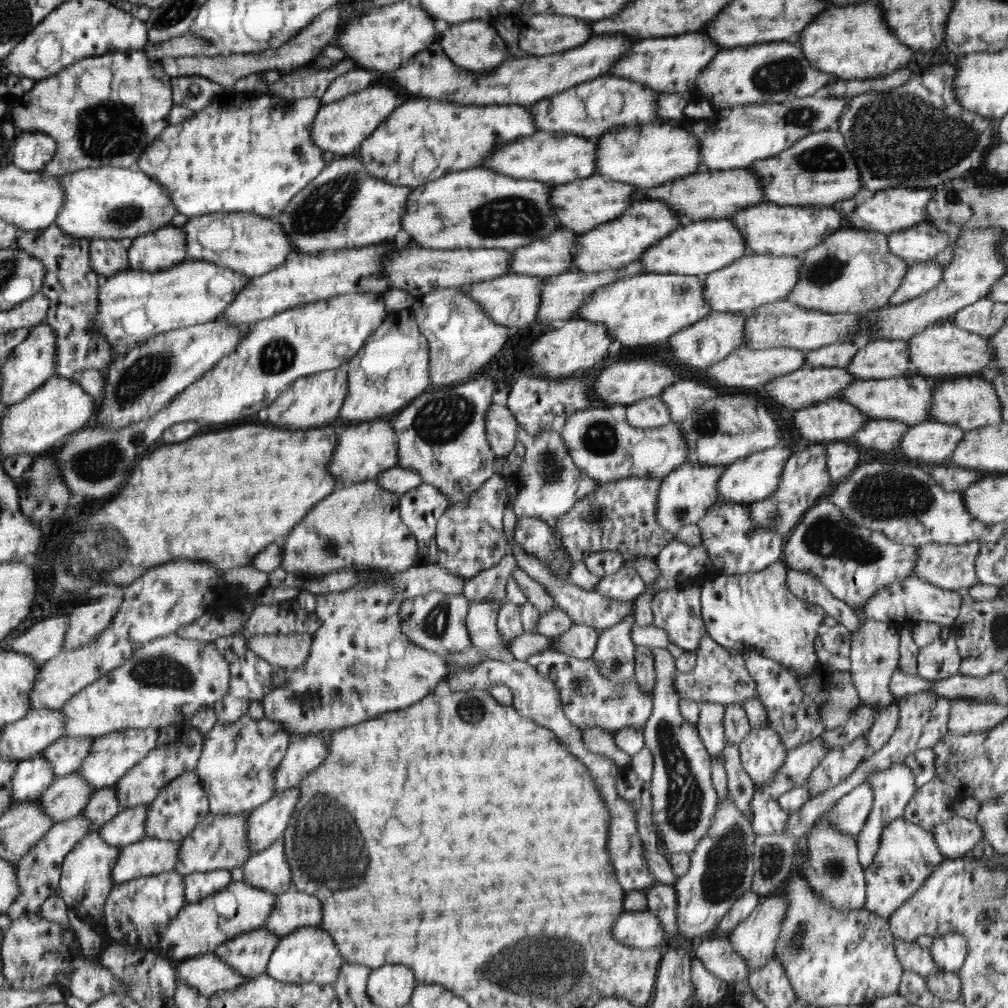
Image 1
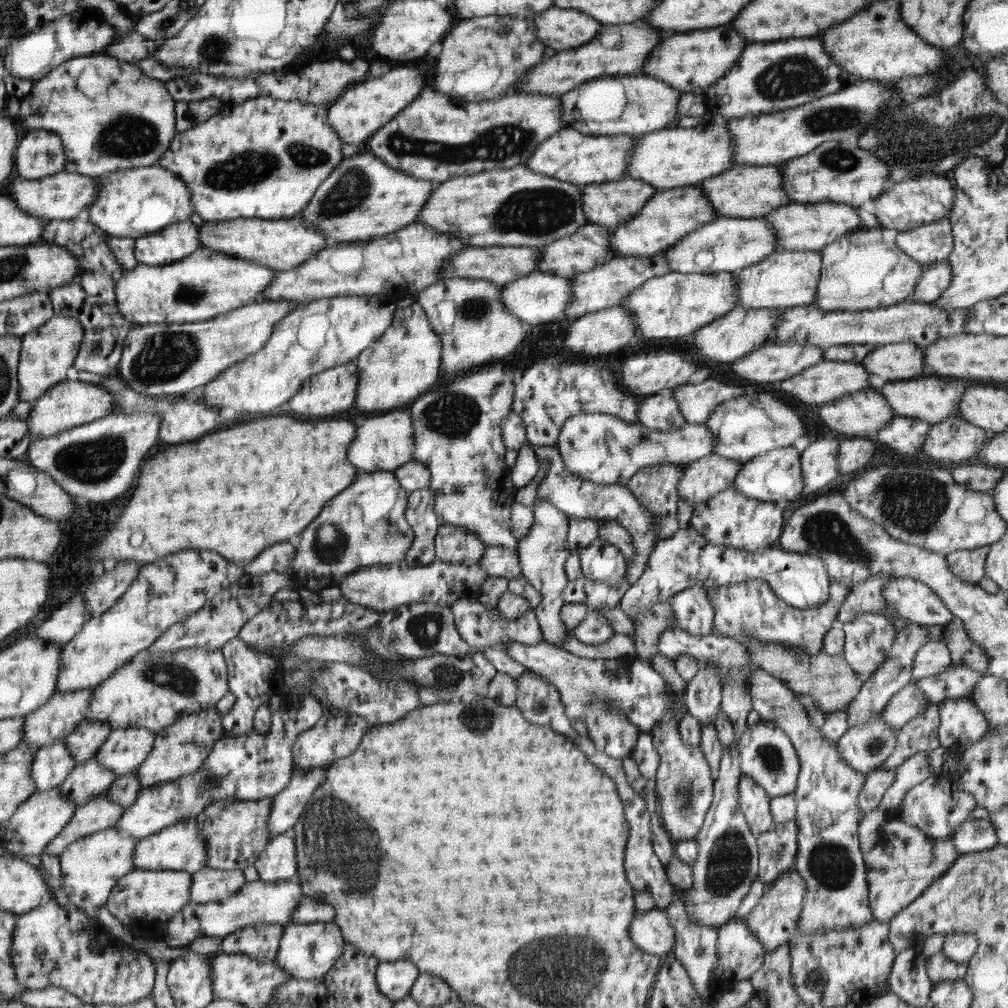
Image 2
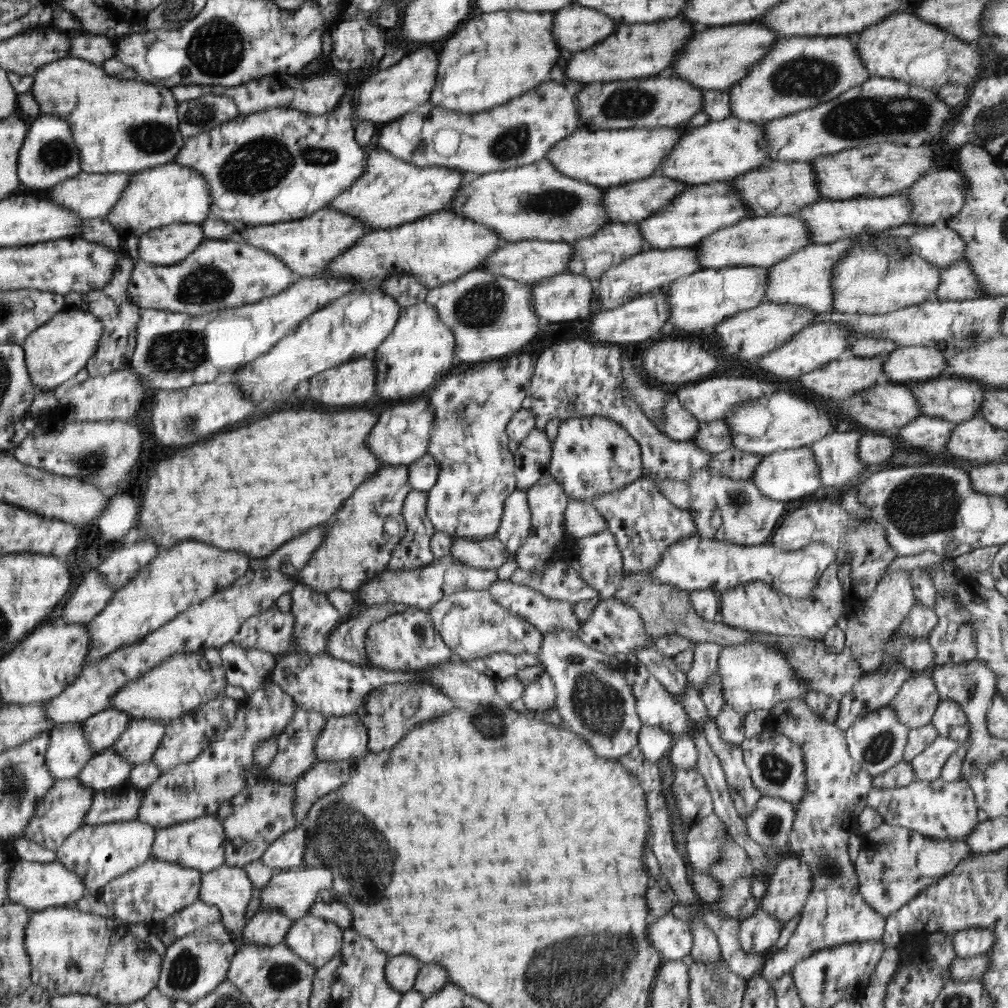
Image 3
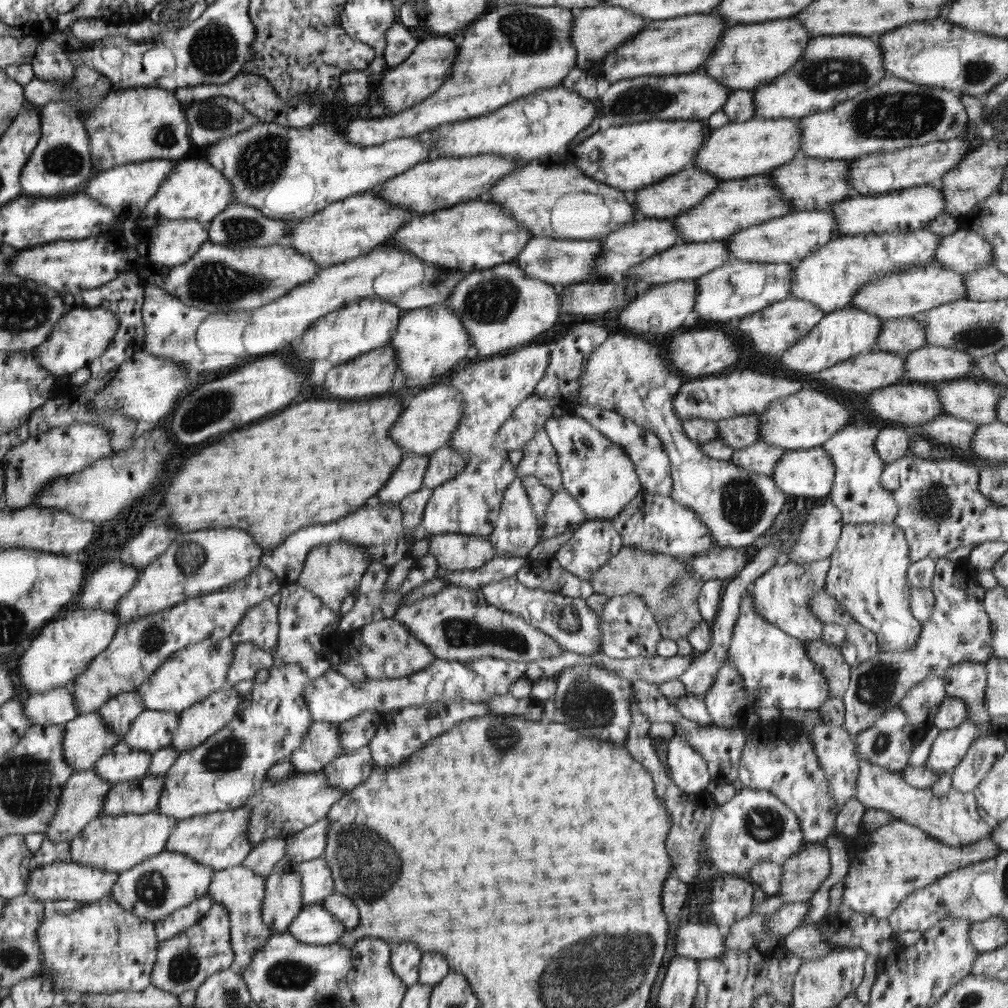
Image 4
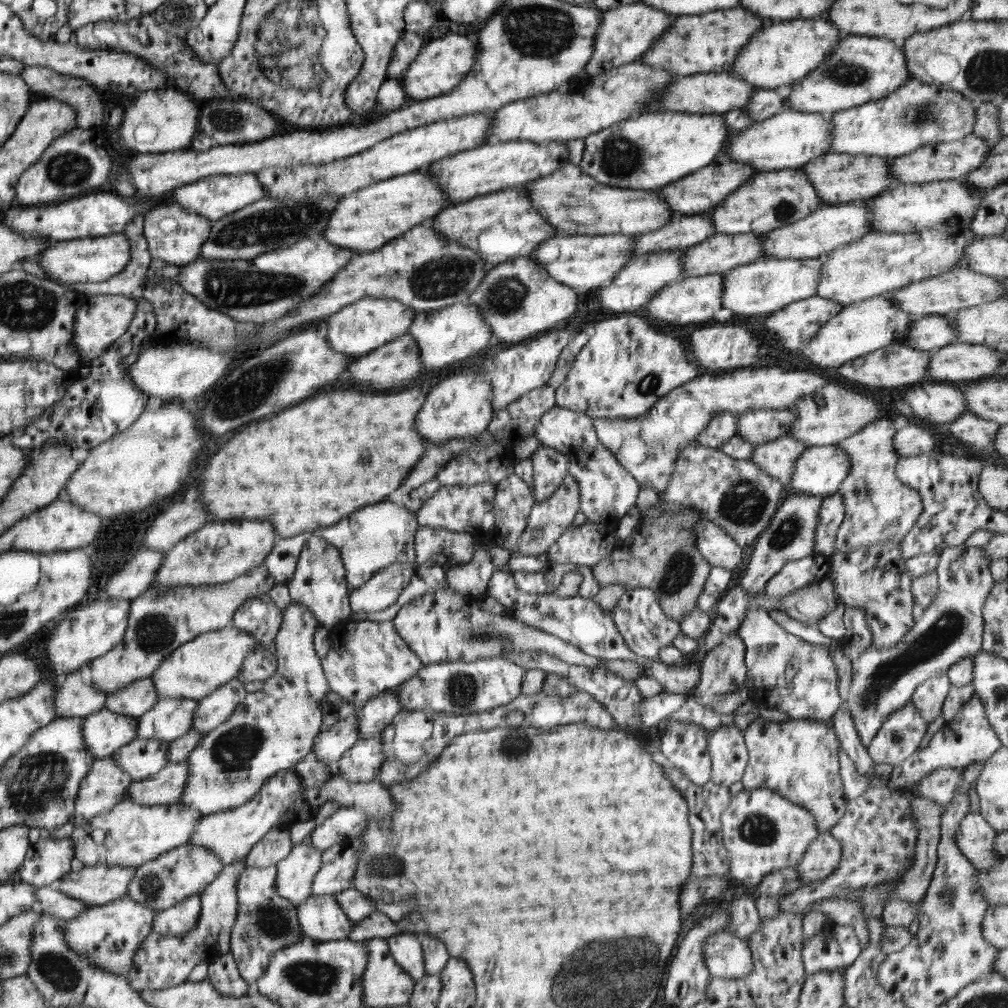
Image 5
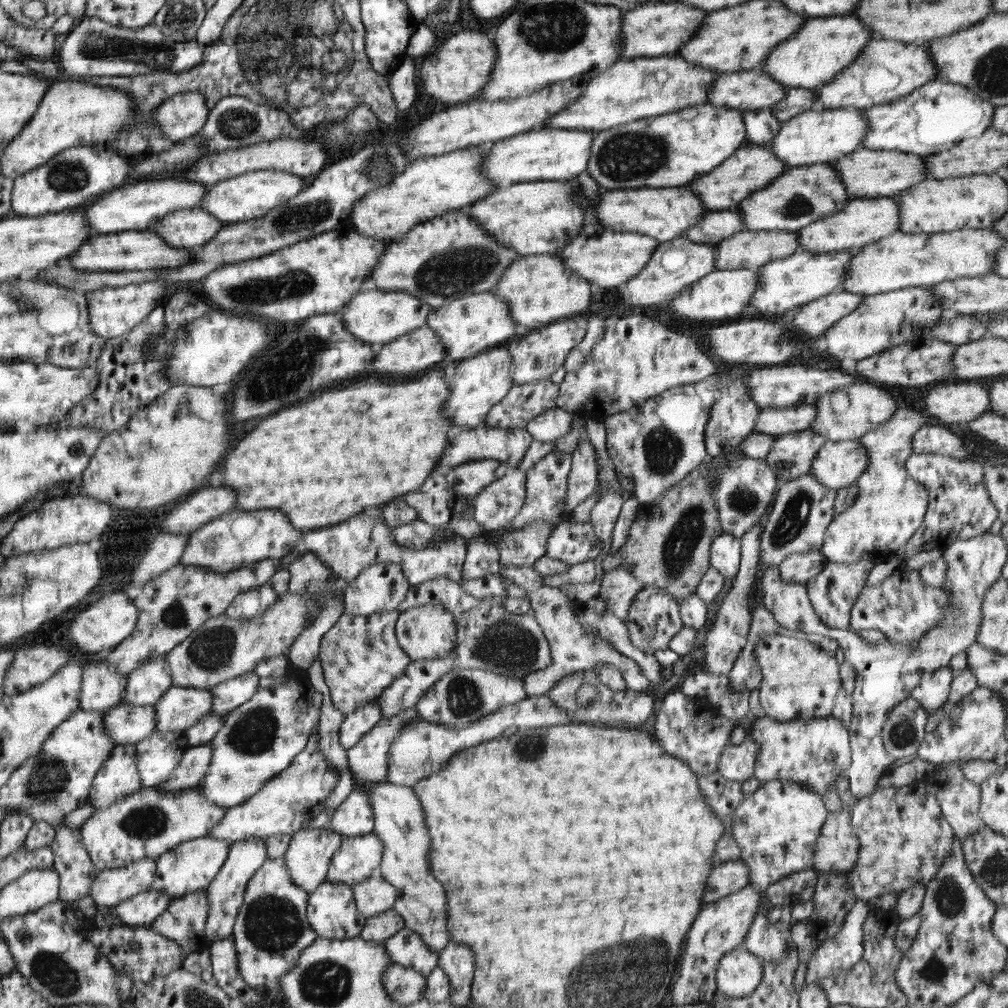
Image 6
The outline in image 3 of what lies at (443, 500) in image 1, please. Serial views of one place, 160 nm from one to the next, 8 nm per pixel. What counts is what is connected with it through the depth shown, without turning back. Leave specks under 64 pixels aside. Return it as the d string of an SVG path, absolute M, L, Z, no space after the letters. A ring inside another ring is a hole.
M411 489L404 499L402 509L406 523L405 533L392 549L384 571L418 570L428 566L435 559L430 550L430 541L436 530L426 514L426 507L427 492Z

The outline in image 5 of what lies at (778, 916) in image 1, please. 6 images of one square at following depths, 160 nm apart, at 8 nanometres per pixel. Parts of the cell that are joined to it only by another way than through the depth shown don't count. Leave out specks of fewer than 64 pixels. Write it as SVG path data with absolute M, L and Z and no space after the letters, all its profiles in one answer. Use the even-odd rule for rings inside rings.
M830 829L822 832L808 846L804 857L800 859L799 865L795 867L800 882L803 886L820 882L838 869L842 859L842 844L836 840Z

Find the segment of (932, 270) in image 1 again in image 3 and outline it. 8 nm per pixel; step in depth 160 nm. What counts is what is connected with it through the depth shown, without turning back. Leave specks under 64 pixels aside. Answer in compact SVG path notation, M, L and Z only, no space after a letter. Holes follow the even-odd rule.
M964 258L940 268L940 272L941 281L934 294L934 300L960 301L985 296L976 274Z

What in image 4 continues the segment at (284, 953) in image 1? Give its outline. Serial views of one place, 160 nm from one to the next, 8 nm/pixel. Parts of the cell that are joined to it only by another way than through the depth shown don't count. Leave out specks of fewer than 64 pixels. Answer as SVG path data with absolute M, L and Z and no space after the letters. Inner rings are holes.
M322 904L303 906L288 932L302 944L328 946L338 942L344 934L344 923Z

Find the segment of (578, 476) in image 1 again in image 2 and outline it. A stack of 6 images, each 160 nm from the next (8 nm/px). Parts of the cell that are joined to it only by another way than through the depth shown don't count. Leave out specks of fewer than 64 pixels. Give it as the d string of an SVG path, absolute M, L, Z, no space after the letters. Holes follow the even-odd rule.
M557 444L535 446L534 450L539 460L538 474L542 470L542 483L539 484L537 498L534 498L530 504L535 504L536 501L550 501L552 505L569 517L614 520L622 528L625 528L630 533L635 548L633 559L627 562L625 578L630 584L635 583L645 571L649 556L659 543L659 536L651 525L655 514L651 513L627 486L598 485L572 475L564 467Z

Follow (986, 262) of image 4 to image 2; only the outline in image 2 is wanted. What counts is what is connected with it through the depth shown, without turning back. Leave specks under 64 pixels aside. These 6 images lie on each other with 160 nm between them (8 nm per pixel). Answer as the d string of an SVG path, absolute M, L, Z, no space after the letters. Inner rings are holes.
M949 217L924 223L906 232L898 232L896 244L902 252L923 266L948 260L953 251L953 232Z

